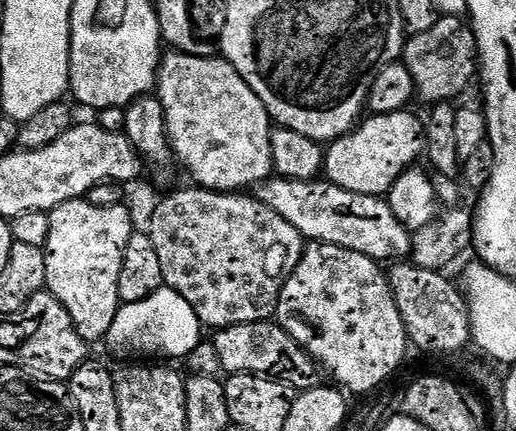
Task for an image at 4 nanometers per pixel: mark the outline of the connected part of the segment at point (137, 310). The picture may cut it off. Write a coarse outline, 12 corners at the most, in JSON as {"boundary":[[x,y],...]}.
{"boundary":[[163,285],[125,302],[106,345],[124,360],[199,348],[202,323]]}

